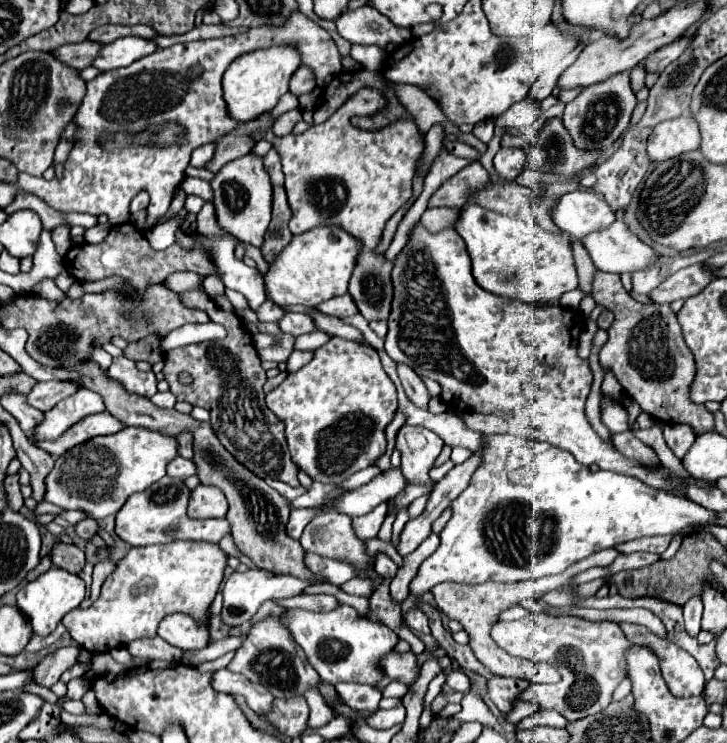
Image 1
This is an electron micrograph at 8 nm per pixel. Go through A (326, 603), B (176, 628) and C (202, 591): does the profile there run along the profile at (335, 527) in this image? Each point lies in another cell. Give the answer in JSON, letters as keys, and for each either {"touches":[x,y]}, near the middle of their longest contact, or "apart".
{"A":"apart","B":"apart","C":"apart"}

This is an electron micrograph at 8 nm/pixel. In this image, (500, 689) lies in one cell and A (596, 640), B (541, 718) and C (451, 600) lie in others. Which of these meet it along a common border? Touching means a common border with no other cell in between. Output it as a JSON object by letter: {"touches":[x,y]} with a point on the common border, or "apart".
{"A":{"touches":[523,689]},"B":"apart","C":{"touches":[512,677]}}

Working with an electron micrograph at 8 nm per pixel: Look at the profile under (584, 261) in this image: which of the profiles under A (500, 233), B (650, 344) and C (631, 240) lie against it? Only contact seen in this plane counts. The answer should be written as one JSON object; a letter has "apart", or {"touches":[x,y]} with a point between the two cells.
{"A":{"touches":[574,263]},"B":{"touches":[592,281]},"C":{"touches":[588,254]}}

